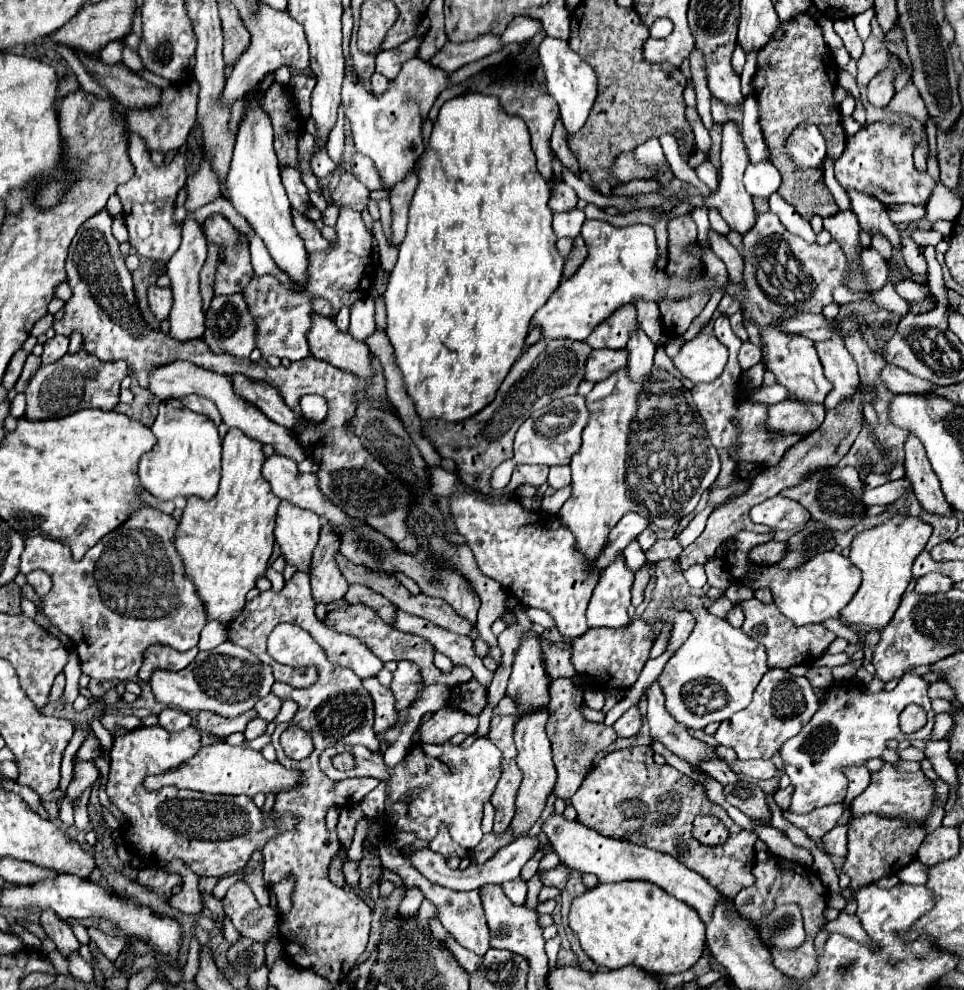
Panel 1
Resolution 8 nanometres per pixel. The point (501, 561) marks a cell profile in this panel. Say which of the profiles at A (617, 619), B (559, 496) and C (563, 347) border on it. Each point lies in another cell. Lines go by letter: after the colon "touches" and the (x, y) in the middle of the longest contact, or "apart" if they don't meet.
A: touches (594, 587)
B: touches (548, 511)
C: touches (471, 487)

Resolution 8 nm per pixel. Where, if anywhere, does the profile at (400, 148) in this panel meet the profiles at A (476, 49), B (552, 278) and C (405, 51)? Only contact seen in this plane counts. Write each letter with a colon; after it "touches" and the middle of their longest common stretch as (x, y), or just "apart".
A: touches (437, 67)
B: touches (419, 156)
C: touches (401, 66)

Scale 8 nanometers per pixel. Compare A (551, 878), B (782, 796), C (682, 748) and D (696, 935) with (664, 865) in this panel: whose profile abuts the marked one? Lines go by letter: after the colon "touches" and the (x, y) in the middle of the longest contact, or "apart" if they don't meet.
A: touches (566, 865)
B: apart
C: apart
D: touches (662, 890)

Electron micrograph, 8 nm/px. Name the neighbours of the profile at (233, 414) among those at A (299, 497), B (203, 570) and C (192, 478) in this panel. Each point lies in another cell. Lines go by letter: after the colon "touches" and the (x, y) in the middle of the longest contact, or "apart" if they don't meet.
A: touches (286, 457)
B: touches (247, 435)
C: touches (171, 398)

